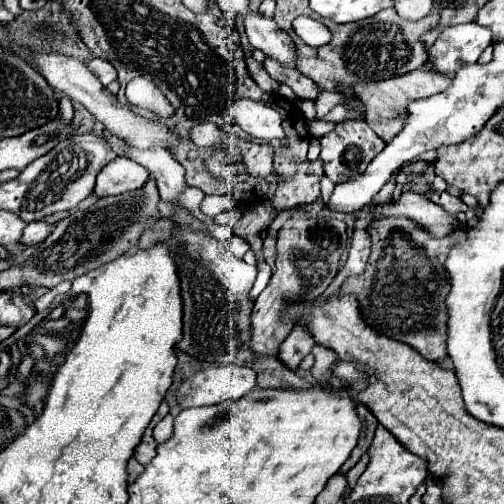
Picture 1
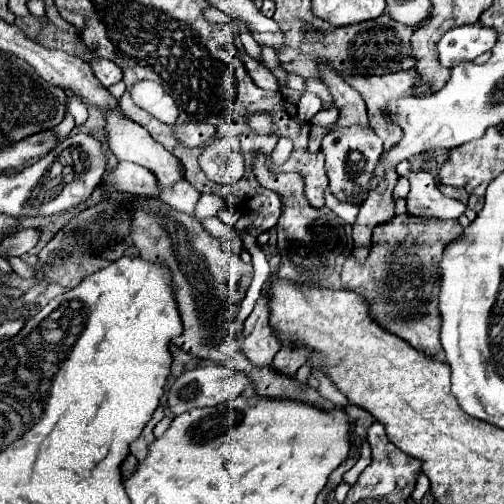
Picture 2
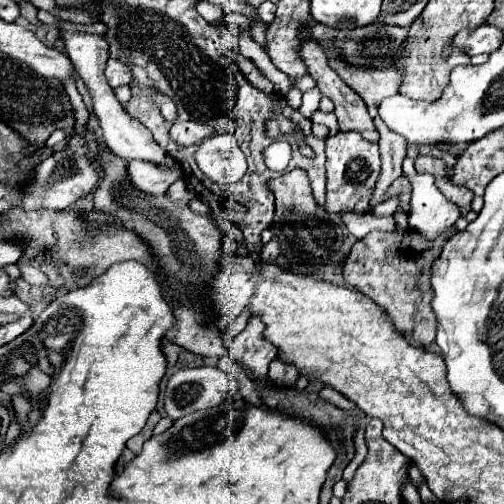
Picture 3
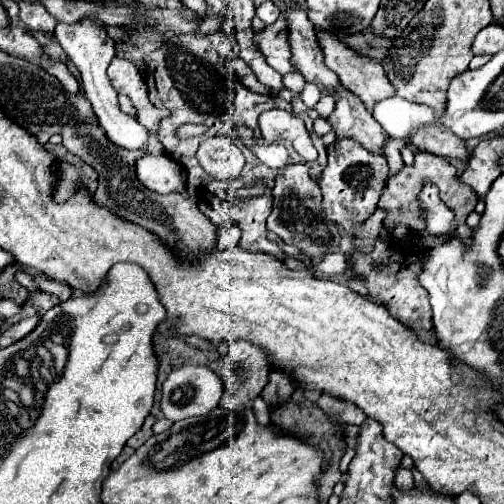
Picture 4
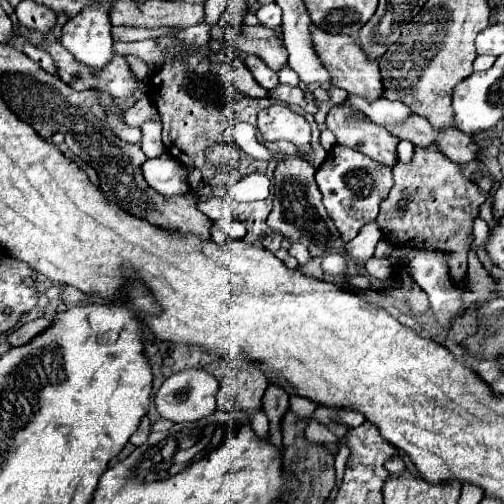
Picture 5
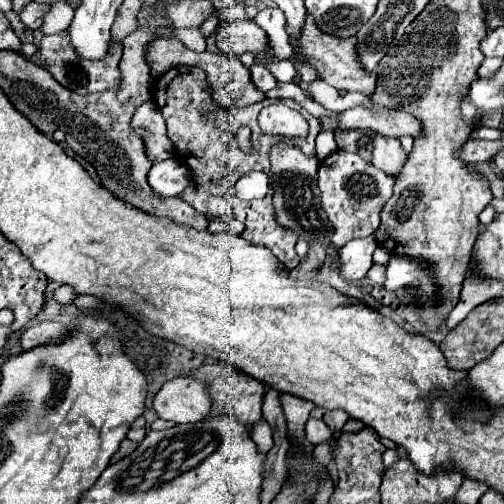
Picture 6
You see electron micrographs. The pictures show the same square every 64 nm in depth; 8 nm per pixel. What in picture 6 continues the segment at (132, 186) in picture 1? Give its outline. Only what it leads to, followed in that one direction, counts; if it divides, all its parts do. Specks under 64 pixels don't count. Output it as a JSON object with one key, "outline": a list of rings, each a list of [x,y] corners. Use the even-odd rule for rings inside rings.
{"outline":[[[178,158],[156,162],[148,172],[148,182],[160,196],[180,196],[188,186],[186,168]]]}

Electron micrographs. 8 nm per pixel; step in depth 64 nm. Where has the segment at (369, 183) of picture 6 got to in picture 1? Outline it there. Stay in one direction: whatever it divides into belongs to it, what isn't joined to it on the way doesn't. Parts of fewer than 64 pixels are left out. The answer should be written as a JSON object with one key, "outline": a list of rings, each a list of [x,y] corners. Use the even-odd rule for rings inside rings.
{"outline":[[[344,120],[336,124],[332,132],[320,138],[320,144],[322,144],[320,158],[324,160],[324,172],[334,184],[342,184],[354,176],[360,176],[372,162],[372,158],[386,146],[384,140],[380,140],[364,120]]]}

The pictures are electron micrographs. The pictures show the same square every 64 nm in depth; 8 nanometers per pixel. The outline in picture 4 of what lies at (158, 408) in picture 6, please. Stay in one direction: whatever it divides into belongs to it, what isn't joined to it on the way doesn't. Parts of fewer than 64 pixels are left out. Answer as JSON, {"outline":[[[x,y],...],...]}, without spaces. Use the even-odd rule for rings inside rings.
{"outline":[[[182,366],[180,370],[174,370],[162,384],[160,410],[172,422],[192,416],[206,416],[218,406],[222,394],[224,394],[224,380],[208,366]]]}

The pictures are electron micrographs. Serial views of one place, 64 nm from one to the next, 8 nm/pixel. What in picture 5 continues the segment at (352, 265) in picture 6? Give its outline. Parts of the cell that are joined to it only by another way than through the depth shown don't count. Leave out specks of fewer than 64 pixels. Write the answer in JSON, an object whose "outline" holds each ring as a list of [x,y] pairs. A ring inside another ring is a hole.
{"outline":[[[372,222],[372,224],[368,224],[368,228],[364,228],[364,232],[360,232],[354,240],[350,240],[346,244],[346,254],[350,258],[354,258],[354,264],[358,268],[364,268],[364,264],[372,258],[374,248],[380,238],[382,238],[382,232],[380,232],[378,224]]]}

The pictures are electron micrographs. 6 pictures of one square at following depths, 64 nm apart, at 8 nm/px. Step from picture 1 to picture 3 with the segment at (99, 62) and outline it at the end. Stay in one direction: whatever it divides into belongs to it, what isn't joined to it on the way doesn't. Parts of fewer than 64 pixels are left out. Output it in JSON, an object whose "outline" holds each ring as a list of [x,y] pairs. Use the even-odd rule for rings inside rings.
{"outline":[[[108,60],[108,82],[112,88],[118,86],[130,86],[132,84],[132,70],[130,66],[118,62],[118,60]]]}

